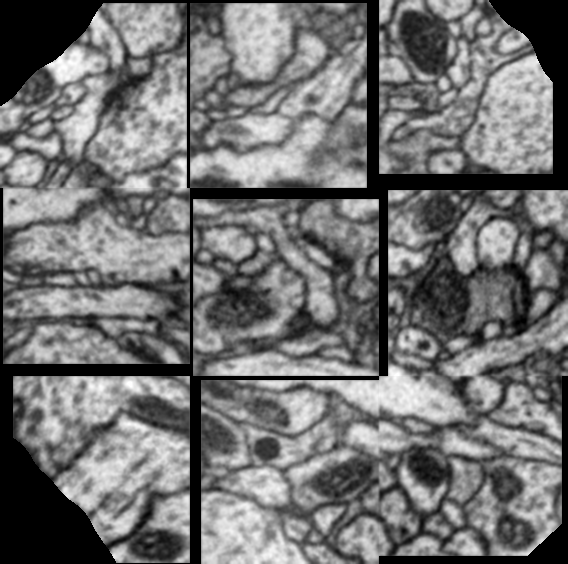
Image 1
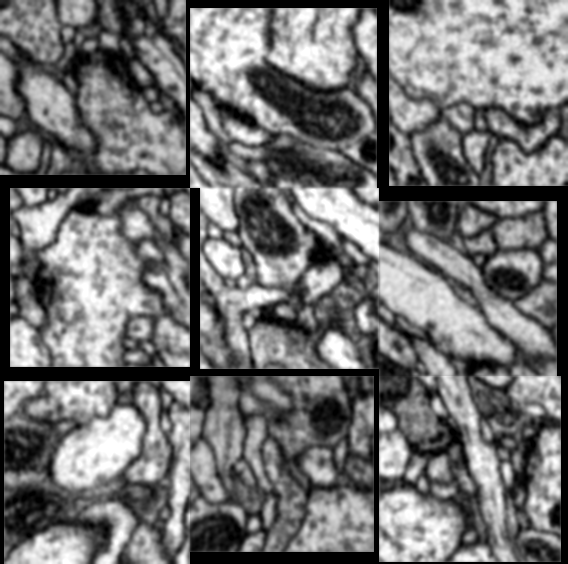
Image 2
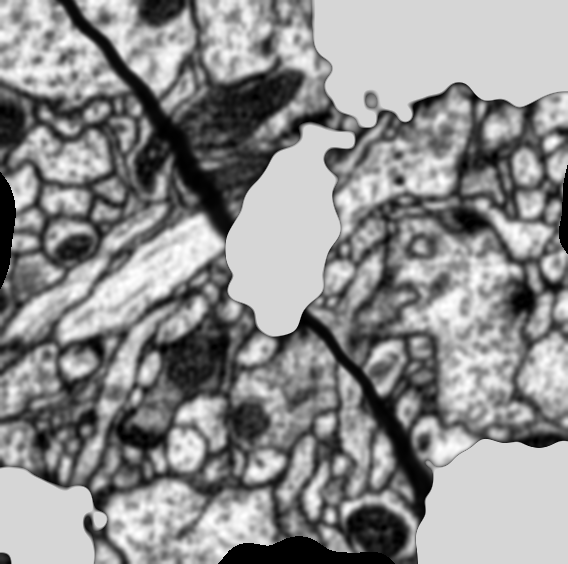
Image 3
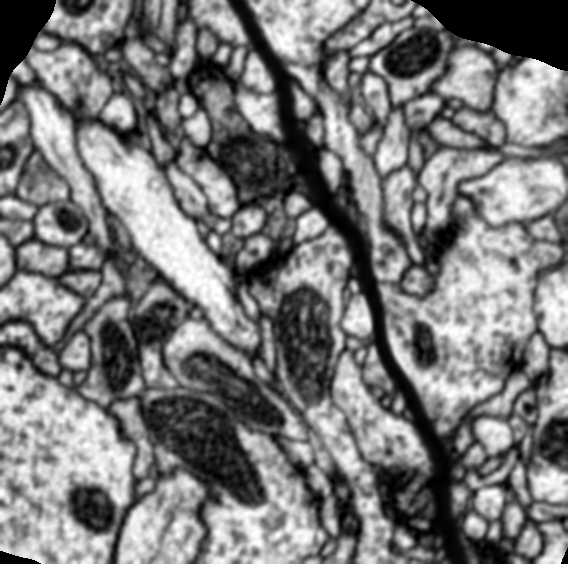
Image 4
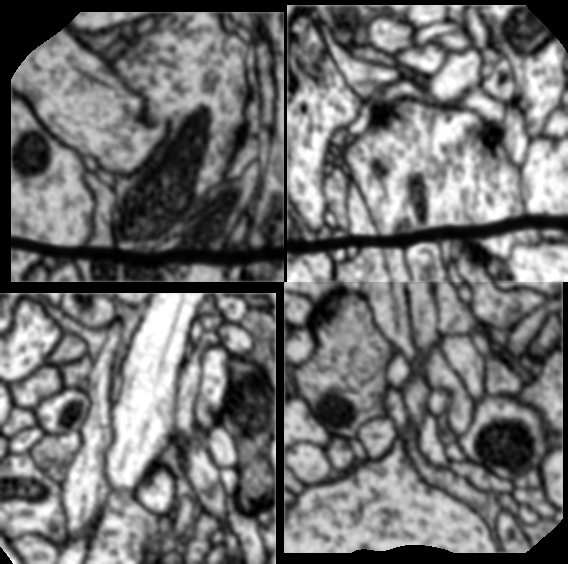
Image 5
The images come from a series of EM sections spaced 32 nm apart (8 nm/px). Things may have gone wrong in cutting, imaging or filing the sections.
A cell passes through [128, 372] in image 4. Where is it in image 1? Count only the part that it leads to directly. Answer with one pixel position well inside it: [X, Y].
[341, 473]

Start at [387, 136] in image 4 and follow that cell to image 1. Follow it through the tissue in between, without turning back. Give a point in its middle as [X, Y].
[393, 69]

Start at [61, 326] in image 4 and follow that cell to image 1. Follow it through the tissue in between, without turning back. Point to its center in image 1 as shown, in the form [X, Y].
[378, 546]

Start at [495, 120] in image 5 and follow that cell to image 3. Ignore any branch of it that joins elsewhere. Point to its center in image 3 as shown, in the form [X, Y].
[534, 283]

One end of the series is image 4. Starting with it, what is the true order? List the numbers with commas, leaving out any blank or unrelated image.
4, 5, 3, 2, 1

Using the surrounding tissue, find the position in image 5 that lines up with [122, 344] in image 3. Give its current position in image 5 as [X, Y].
[179, 444]

